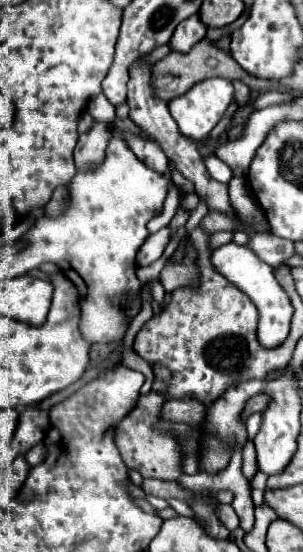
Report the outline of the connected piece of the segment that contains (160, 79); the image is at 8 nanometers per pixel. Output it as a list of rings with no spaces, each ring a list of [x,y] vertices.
[[[207,37],[203,41],[199,41],[189,53],[177,53],[177,51],[173,51],[165,59],[157,61],[155,67],[153,67],[153,81],[151,83],[155,87],[157,97],[163,97],[163,99],[171,101],[175,97],[181,97],[183,93],[187,93],[199,81],[205,81],[205,79],[211,79],[211,77],[223,77],[223,79],[229,79],[229,81],[243,81],[245,85],[249,85],[251,89],[257,89],[257,91],[267,85],[267,79],[261,81],[257,77],[251,77],[243,69],[239,69],[239,65],[233,61],[231,53],[221,51],[215,45],[215,41],[211,41]]]

